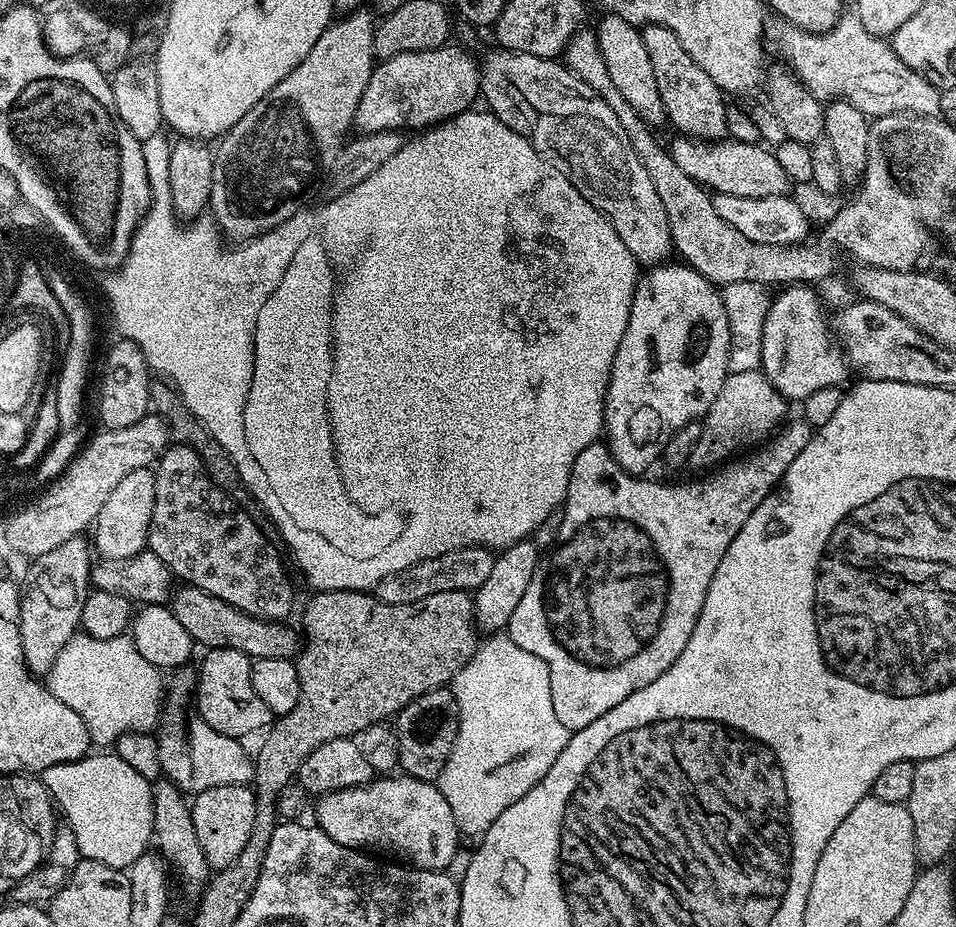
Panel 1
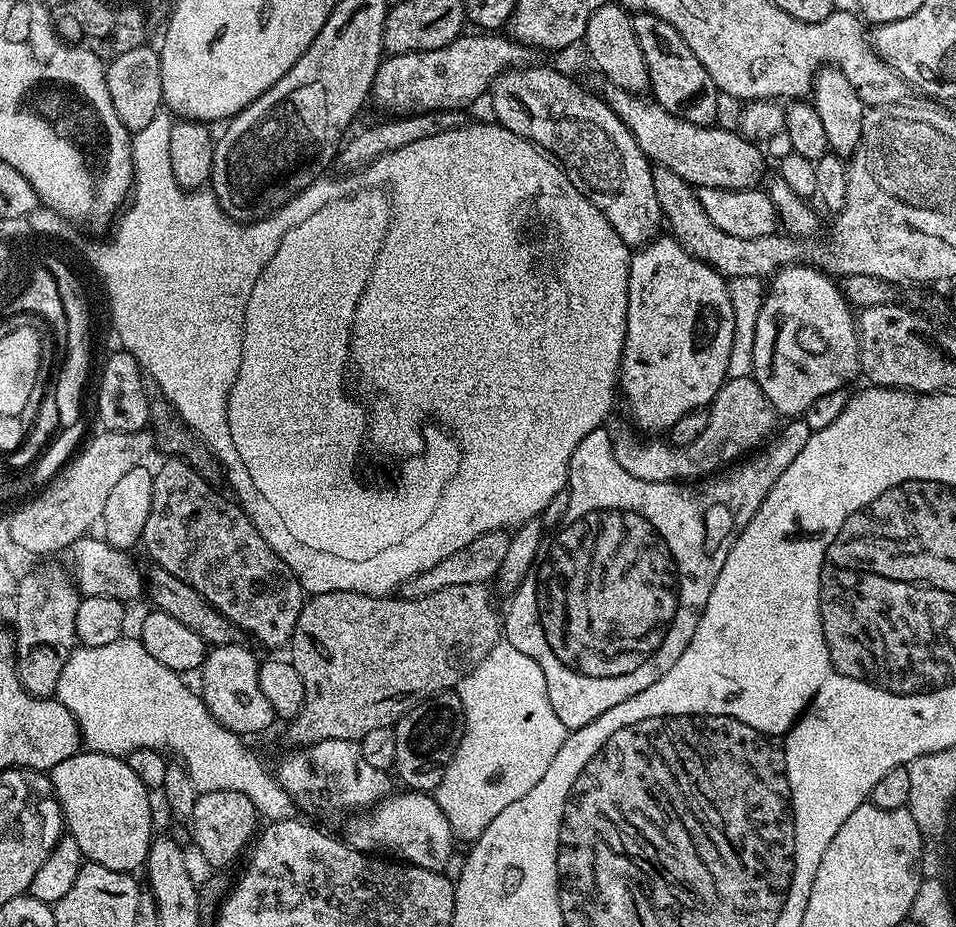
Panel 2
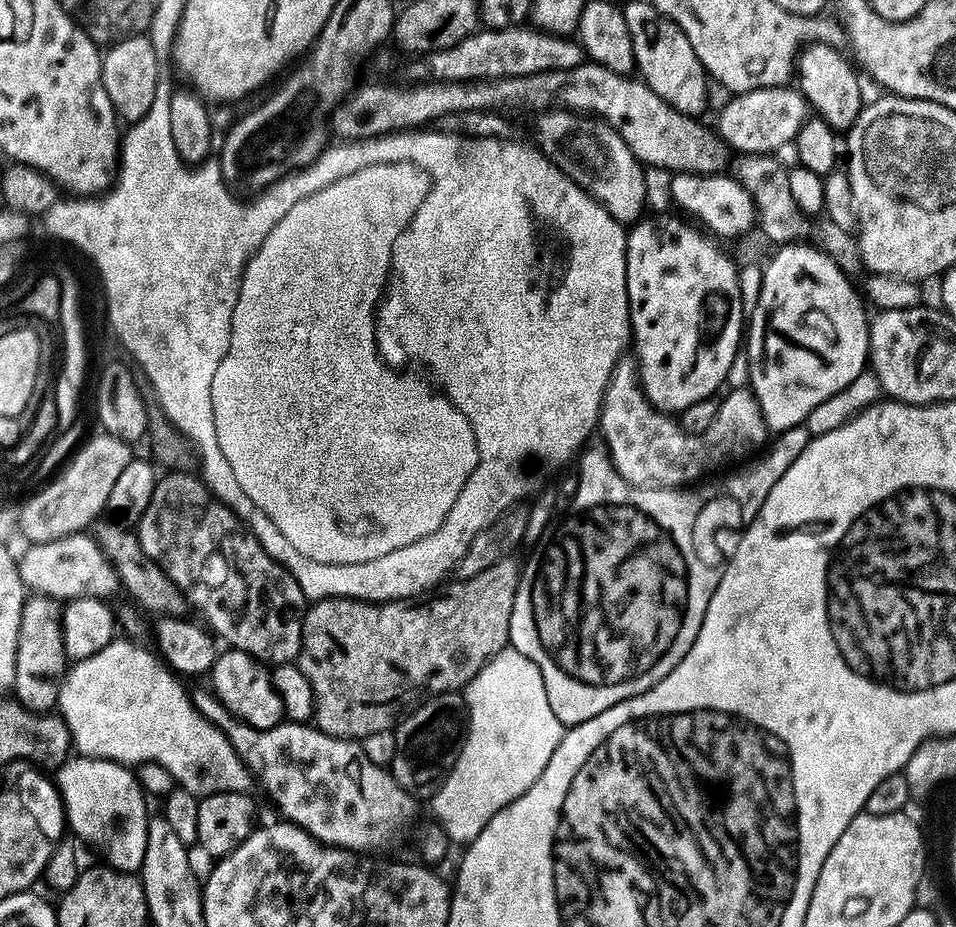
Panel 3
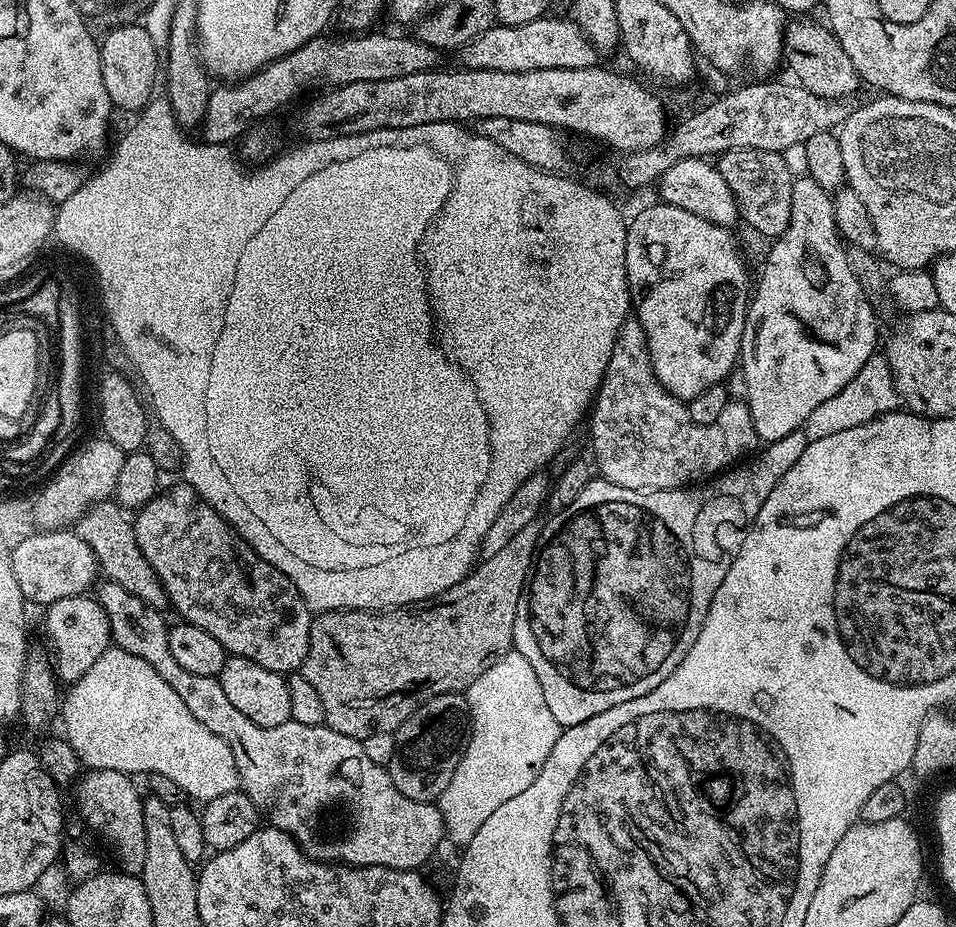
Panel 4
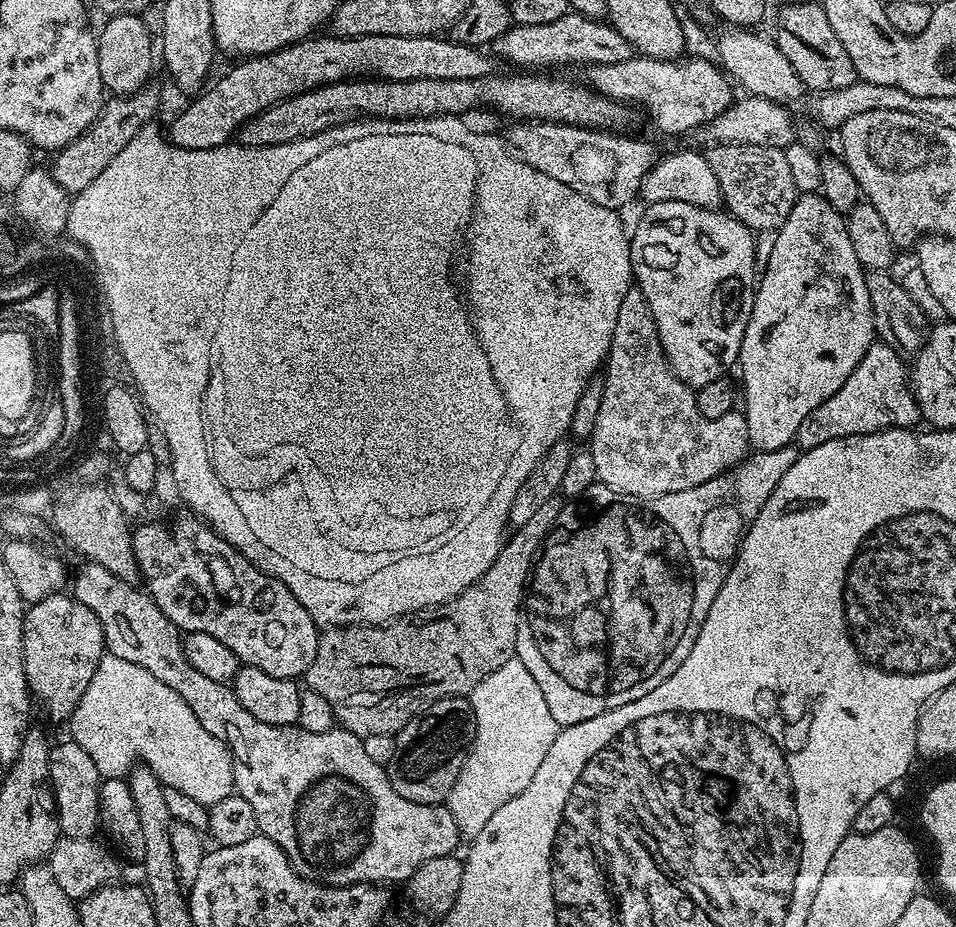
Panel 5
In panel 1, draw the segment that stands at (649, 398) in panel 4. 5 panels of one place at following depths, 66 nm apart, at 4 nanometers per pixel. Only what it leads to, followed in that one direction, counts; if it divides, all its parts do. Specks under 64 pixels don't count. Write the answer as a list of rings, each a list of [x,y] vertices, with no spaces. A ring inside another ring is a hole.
[[[748,370],[746,373],[730,374],[724,379],[712,409],[703,417],[702,438],[698,438],[698,446],[694,446],[692,451],[691,467],[711,469],[723,465],[729,458],[745,450],[755,449],[781,427],[785,419],[784,407],[784,395],[771,384],[763,371]]]

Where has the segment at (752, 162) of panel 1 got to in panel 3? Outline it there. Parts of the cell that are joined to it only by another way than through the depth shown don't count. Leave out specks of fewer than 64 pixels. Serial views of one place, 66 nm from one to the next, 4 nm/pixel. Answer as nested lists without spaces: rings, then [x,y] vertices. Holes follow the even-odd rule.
[[[581,62],[578,66],[573,68],[567,68],[561,72],[539,72],[533,76],[518,76],[516,78],[502,78],[501,80],[473,80],[471,82],[450,82],[449,80],[438,80],[433,82],[412,82],[409,83],[409,88],[399,88],[396,84],[364,84],[361,86],[353,87],[352,91],[341,100],[335,110],[333,110],[330,117],[330,132],[337,141],[351,142],[354,140],[373,140],[376,136],[390,136],[393,132],[403,132],[405,130],[418,130],[423,126],[429,125],[431,122],[436,121],[438,118],[442,118],[446,114],[458,114],[459,112],[465,112],[466,110],[482,110],[483,112],[490,112],[493,110],[508,110],[504,108],[536,108],[535,110],[546,110],[551,106],[557,108],[566,108],[569,112],[579,112],[581,114],[591,114],[593,117],[599,118],[604,121],[605,124],[609,124],[614,131],[622,138],[622,142],[626,142],[626,146],[630,146],[630,150],[636,159],[640,161],[641,165],[652,168],[669,168],[669,173],[675,174],[678,172],[693,172],[694,174],[702,174],[703,176],[715,176],[723,173],[724,168],[728,164],[728,156],[730,157],[730,149],[719,135],[711,127],[703,128],[700,125],[699,119],[682,114],[678,110],[674,110],[666,102],[662,102],[662,98],[658,98],[658,94],[654,94],[654,90],[650,90],[650,86],[645,84],[643,80],[639,78],[633,78],[631,75],[623,72],[615,72],[610,70],[606,66],[601,64],[593,64],[591,62]]]

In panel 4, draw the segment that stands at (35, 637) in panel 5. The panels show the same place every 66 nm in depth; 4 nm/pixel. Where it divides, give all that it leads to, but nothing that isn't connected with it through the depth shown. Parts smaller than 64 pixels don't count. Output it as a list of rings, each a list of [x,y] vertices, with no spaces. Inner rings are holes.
[[[85,594],[74,598],[58,598],[58,602],[47,605],[43,612],[44,636],[48,639],[47,651],[50,653],[52,667],[56,669],[57,677],[65,685],[71,686],[78,678],[82,678],[82,674],[86,674],[86,670],[90,670],[90,666],[94,666],[94,662],[98,662],[98,658],[102,658],[102,654],[112,644],[112,627],[106,618],[106,610],[102,610],[95,595]]]

